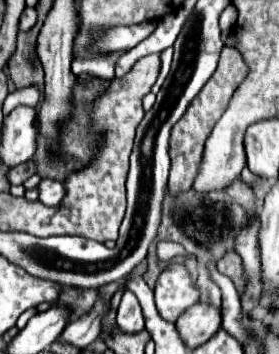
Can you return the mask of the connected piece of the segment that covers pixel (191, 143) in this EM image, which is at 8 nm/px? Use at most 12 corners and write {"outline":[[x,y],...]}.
{"outline":[[223,47],[217,71],[171,131],[169,189],[187,191],[205,141],[247,67]]}

